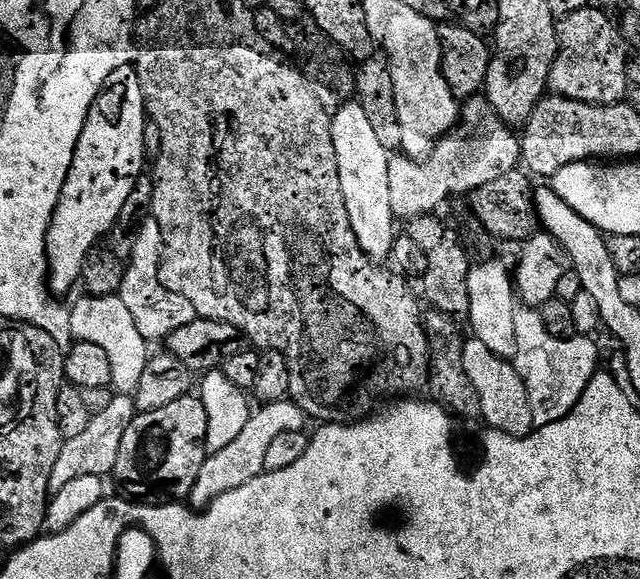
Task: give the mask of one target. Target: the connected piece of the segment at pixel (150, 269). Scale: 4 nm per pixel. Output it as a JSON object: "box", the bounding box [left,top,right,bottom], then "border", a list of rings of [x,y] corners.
{"box":[120,218,196,342],"border":[[[147,218],[142,223],[140,238],[136,238],[136,250],[132,250],[132,258],[126,264],[126,273],[120,293],[124,306],[128,306],[128,314],[132,314],[136,322],[136,330],[140,330],[147,342],[165,341],[180,326],[188,326],[196,317],[192,302],[188,298],[180,298],[180,294],[172,294],[165,288],[158,277],[158,267],[162,261],[162,235],[160,222]]]}

